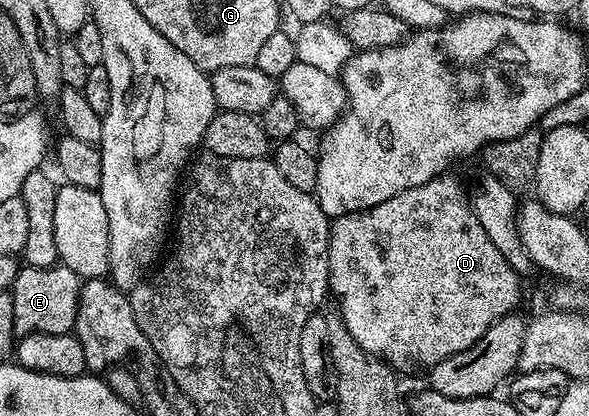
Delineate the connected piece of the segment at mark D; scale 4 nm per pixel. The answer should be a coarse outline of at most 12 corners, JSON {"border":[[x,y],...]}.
{"border":[[449,173],[332,220],[347,333],[394,371],[521,303]]}

